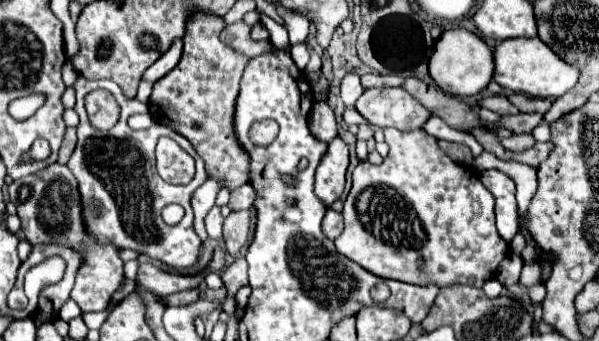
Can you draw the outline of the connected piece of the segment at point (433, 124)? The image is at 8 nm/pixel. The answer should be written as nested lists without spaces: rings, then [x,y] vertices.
[[[433,115],[433,117],[423,125],[423,131],[427,131],[429,135],[435,135],[437,139],[445,139],[445,141],[453,141],[453,143],[463,143],[463,145],[467,145],[467,147],[473,151],[473,157],[477,157],[477,155],[483,151],[483,147],[475,141],[473,135],[449,127],[449,125],[447,125],[443,119],[439,119],[437,115]]]

